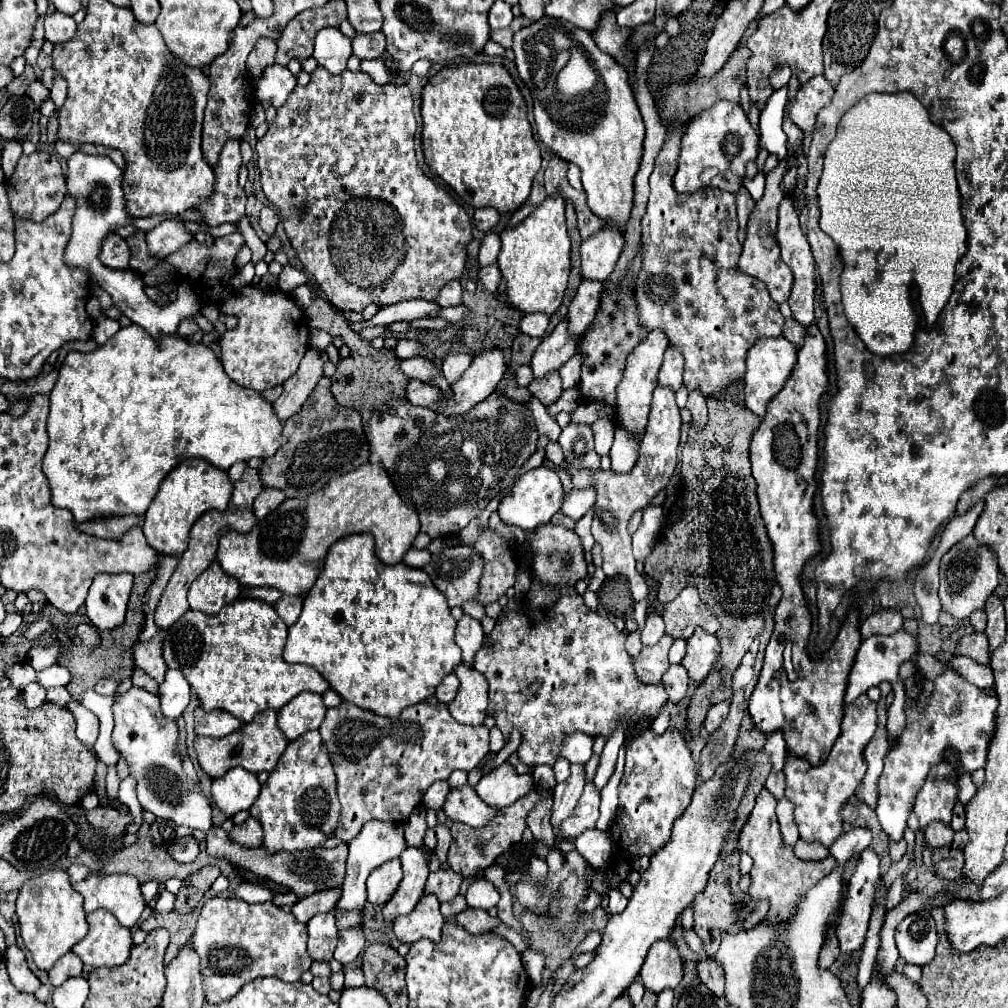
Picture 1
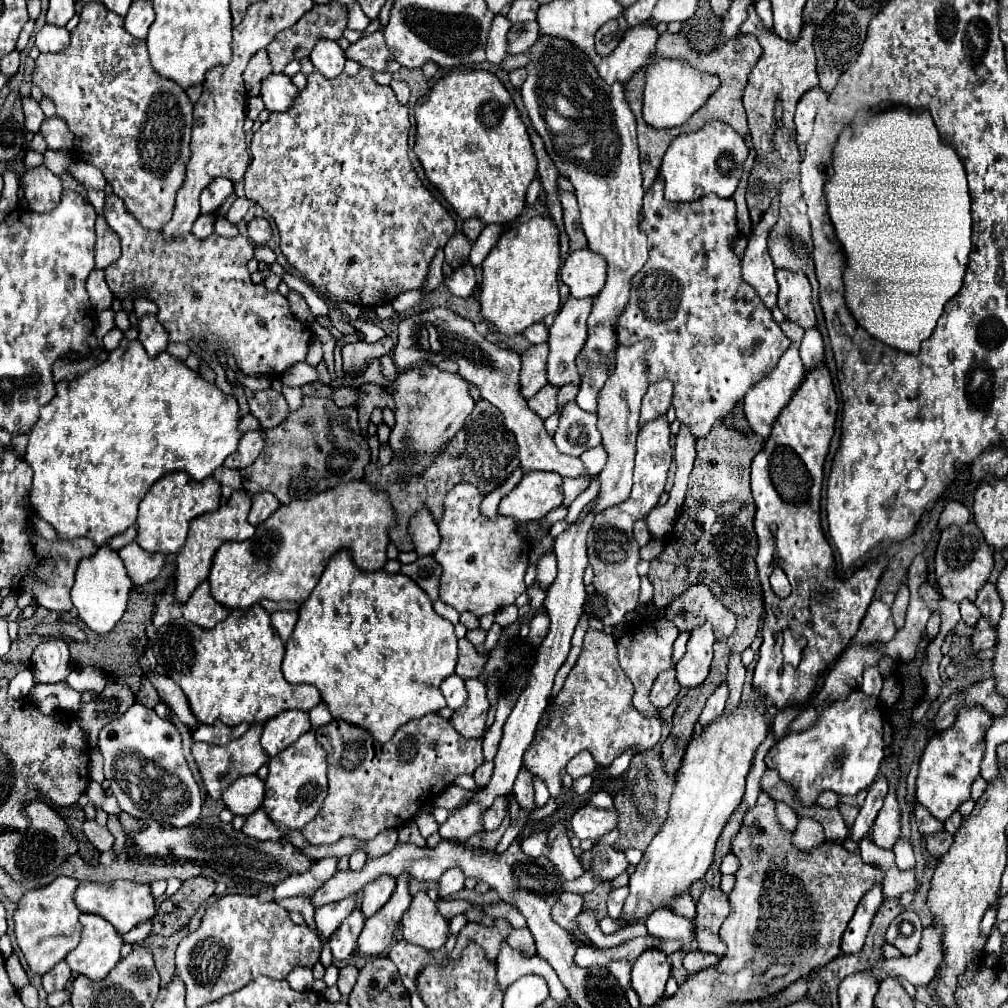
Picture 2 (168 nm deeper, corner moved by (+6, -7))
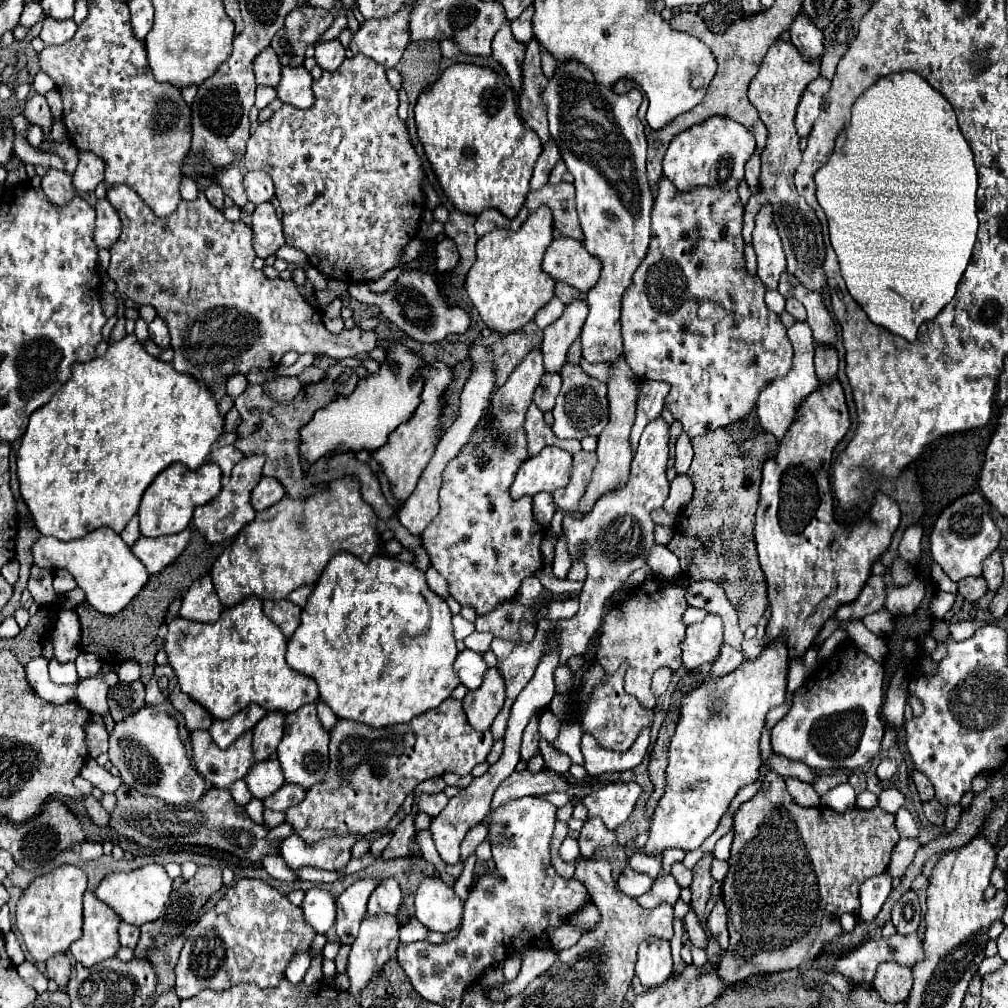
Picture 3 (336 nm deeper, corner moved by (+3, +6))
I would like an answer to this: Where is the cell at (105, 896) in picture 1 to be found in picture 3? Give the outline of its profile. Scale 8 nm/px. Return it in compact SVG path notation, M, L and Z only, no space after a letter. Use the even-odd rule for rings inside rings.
M144 865L140 869L134 869L130 873L114 873L102 879L102 883L96 889L96 897L102 899L106 905L110 905L122 921L130 925L144 925L150 921L156 921L172 893L172 879L168 877L166 869L162 865Z

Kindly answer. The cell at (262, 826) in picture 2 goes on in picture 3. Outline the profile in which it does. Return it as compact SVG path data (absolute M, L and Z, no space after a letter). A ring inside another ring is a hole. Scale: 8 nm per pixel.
M286 783L274 795L264 799L264 807L272 809L272 811L288 811L292 805L298 805L304 799L304 795L306 795L306 791L302 787Z

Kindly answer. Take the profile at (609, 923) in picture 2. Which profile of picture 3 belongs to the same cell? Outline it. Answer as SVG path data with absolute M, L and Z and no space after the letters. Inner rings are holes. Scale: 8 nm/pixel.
M668 849L662 854L662 869L659 875L670 873L671 866L676 861L682 861L685 857L685 852L681 849Z

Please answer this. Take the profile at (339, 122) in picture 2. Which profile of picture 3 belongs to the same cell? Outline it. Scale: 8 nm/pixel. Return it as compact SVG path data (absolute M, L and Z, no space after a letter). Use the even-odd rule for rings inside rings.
M356 55L354 59L346 59L338 67L338 71L334 71L334 73L324 71L322 79L314 81L314 97L316 97L316 101L314 101L314 107L310 107L310 109L296 109L292 105L284 105L282 109L274 111L272 119L260 123L258 129L248 139L248 149L246 149L244 165L246 165L248 171L262 169L262 171L272 175L274 187L276 187L276 197L278 197L280 207L284 211L282 223L284 223L286 245L302 249L308 255L310 265L314 265L328 279L338 279L338 281L344 281L344 283L370 283L370 281L380 279L388 269L396 267L396 261L402 255L404 245L418 231L418 223L420 223L420 215L422 215L422 205L424 205L422 165L420 165L420 159L418 159L418 155L414 151L414 145L408 139L406 125L396 115L398 93L388 83L386 69L380 63L376 63L374 59L364 57L364 55Z

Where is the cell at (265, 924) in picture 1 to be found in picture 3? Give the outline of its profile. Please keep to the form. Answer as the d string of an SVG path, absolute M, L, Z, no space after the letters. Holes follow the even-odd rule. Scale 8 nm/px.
M238 879L238 883L234 883L226 891L226 895L218 901L218 905L210 909L206 915L202 915L202 919L194 925L190 937L186 939L186 945L176 965L174 991L180 999L188 999L204 989L226 991L238 983L254 983L264 989L276 987L284 979L284 971L290 959L298 953L308 951L314 935L316 933L312 931L312 927L308 927L308 923L302 917L302 909L292 905L286 899L286 895L282 895L264 881Z

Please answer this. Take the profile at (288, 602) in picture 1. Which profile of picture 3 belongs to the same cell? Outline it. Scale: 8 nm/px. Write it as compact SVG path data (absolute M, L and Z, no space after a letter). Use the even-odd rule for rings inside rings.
M282 599L282 601L264 601L264 613L272 623L276 623L282 629L284 637L290 639L290 635L296 631L300 623L302 609L292 601Z

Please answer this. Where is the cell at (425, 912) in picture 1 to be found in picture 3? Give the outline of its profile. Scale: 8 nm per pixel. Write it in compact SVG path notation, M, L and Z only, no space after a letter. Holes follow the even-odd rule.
M424 877L416 889L416 919L428 929L450 933L462 919L462 899L440 877Z

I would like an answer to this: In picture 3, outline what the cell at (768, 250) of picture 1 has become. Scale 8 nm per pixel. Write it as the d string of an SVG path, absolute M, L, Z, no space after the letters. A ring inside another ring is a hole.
M764 205L756 215L756 229L752 239L758 255L758 277L766 289L776 289L778 279L786 269L786 257L778 229L772 219L772 205Z

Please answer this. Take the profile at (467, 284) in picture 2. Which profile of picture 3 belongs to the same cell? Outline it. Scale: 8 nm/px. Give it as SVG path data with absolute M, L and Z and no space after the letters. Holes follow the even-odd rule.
M442 239L434 243L434 251L436 251L436 269L438 273L450 271L456 263L458 263L458 251L452 239Z

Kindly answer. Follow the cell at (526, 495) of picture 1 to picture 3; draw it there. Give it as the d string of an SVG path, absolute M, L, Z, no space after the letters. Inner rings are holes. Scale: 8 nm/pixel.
M544 447L540 455L526 459L516 479L510 487L512 499L520 499L522 495L536 495L540 491L552 493L554 489L566 487L572 471L572 455L560 447Z

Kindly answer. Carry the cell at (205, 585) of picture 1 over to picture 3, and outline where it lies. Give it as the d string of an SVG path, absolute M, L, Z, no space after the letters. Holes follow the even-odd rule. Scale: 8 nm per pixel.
M210 575L196 579L182 597L180 617L190 621L214 623L222 613L222 603L214 591Z

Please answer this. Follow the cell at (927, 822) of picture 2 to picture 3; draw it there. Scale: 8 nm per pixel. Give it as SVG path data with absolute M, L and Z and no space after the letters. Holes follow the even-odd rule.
M914 769L914 771L912 771L912 781L914 781L916 791L918 791L918 797L920 797L922 801L928 801L928 799L934 797L934 787L932 787L930 779L928 779L924 773L920 773L920 771Z

